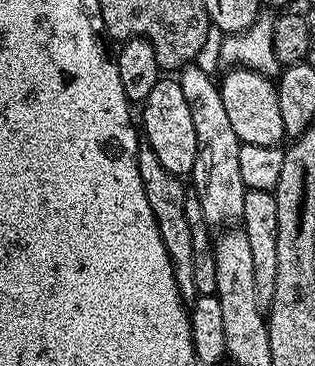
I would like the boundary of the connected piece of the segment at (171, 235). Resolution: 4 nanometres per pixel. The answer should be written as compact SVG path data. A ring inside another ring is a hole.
M139 145L137 155L140 180L144 184L144 196L148 196L148 205L152 208L152 216L156 216L156 228L160 228L160 240L164 240L164 248L168 248L168 256L172 260L172 272L176 276L176 284L180 288L183 299L193 299L198 294L198 289L194 283L196 280L196 260L192 248L192 228L188 224L188 212L186 211L187 183L185 186L182 183L185 181L179 175L168 172L168 168L164 168L164 164L160 164L160 160L156 160L156 152L152 152L150 146Z

